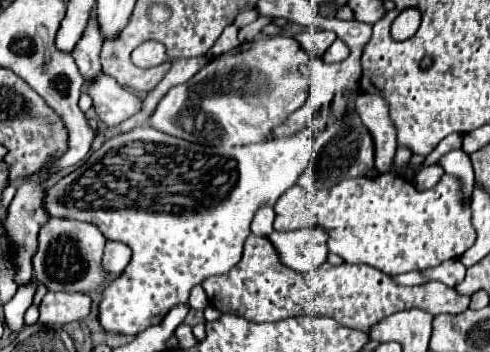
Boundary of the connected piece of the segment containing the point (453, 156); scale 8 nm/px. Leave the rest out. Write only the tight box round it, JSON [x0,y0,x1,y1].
[437,150,473,194]

